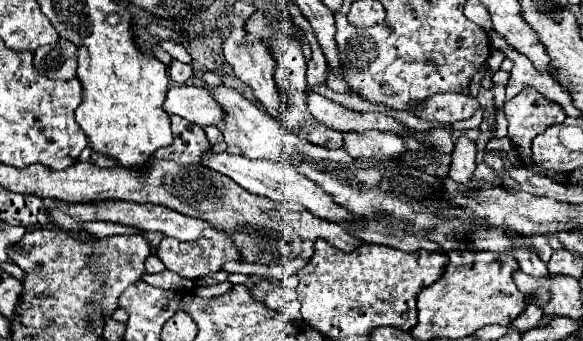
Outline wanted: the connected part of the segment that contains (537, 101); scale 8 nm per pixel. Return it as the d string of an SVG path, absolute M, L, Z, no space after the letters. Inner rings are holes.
M525 87L519 95L515 95L511 101L507 101L503 105L503 113L505 113L507 121L509 121L507 137L513 143L513 149L519 153L519 159L523 161L523 167L527 167L533 173L541 173L541 167L535 167L535 163L531 163L531 141L535 139L535 135L543 133L549 125L561 123L567 117L563 107L559 103L555 103L555 101L549 101L535 87Z

